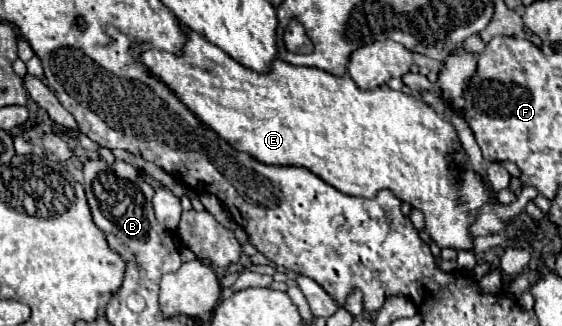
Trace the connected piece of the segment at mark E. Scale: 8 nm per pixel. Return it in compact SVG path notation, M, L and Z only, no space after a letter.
M184 26L184 30L188 34L188 42L182 56L148 50L142 54L142 62L232 148L248 152L264 164L304 166L348 196L372 198L378 190L390 188L402 202L408 202L424 212L426 232L440 248L466 252L474 250L470 226L476 222L480 208L494 200L494 190L490 188L486 176L470 168L468 154L462 148L456 128L444 116L436 114L424 100L390 90L388 86L360 90L348 74L334 76L320 68L292 66L282 60L274 62L270 74L258 74L232 60L226 52L190 28Z

